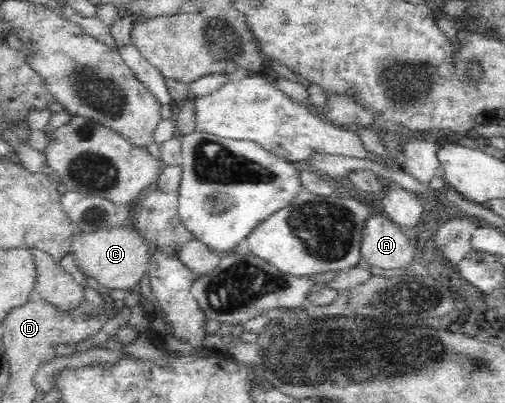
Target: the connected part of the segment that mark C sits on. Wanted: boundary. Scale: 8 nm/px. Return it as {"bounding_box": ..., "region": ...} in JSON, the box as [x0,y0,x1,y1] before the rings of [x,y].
{"bounding_box":[70,224,150,291],"region":[[[133,224],[115,226],[113,229],[92,231],[75,230],[70,251],[77,267],[84,274],[96,279],[109,290],[129,291],[136,286],[150,265],[147,241],[134,228]]]}

